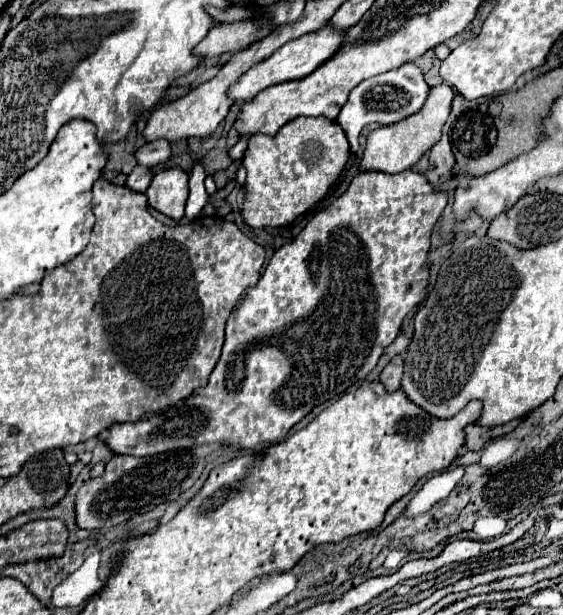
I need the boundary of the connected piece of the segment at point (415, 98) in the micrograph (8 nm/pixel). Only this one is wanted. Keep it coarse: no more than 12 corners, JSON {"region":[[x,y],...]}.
{"region":[[414,63],[352,89],[336,123],[358,151],[368,123],[416,113],[428,95]]}

